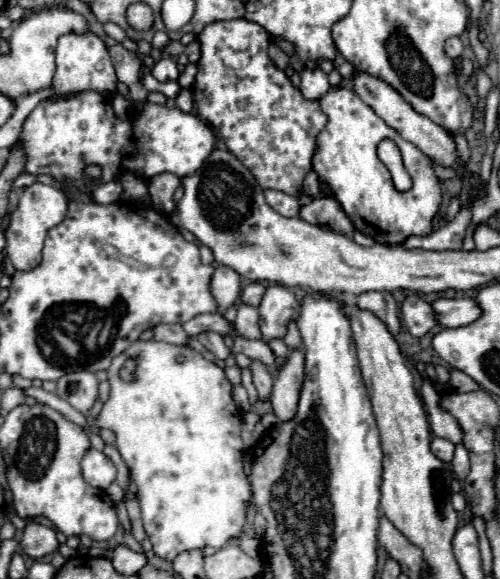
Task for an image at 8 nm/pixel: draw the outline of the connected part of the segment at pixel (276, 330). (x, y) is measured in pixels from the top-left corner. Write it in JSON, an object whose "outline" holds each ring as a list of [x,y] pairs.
{"outline":[[[270,284],[258,306],[260,330],[264,342],[272,338],[282,338],[286,334],[286,324],[296,320],[300,314],[300,304],[290,288],[282,284]]]}

